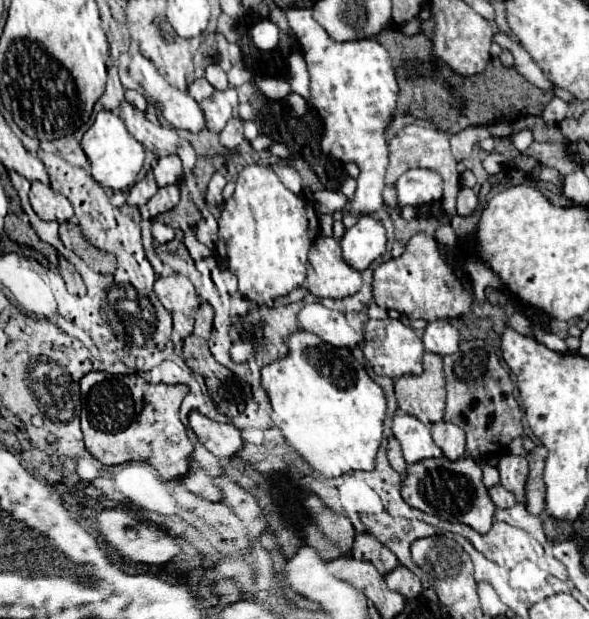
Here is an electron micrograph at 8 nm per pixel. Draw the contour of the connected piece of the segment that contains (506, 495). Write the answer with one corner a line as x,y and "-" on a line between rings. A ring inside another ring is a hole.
501,484
493,486
493,488
489,490
489,496
491,496
493,504
495,504
499,510
501,510
501,508
511,508
511,506
515,506
515,504
517,504
515,496
513,496
511,492
507,492

